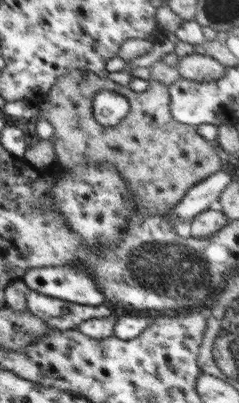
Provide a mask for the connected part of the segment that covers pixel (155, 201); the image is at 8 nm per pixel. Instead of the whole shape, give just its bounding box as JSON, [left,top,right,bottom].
[37,66,223,216]

